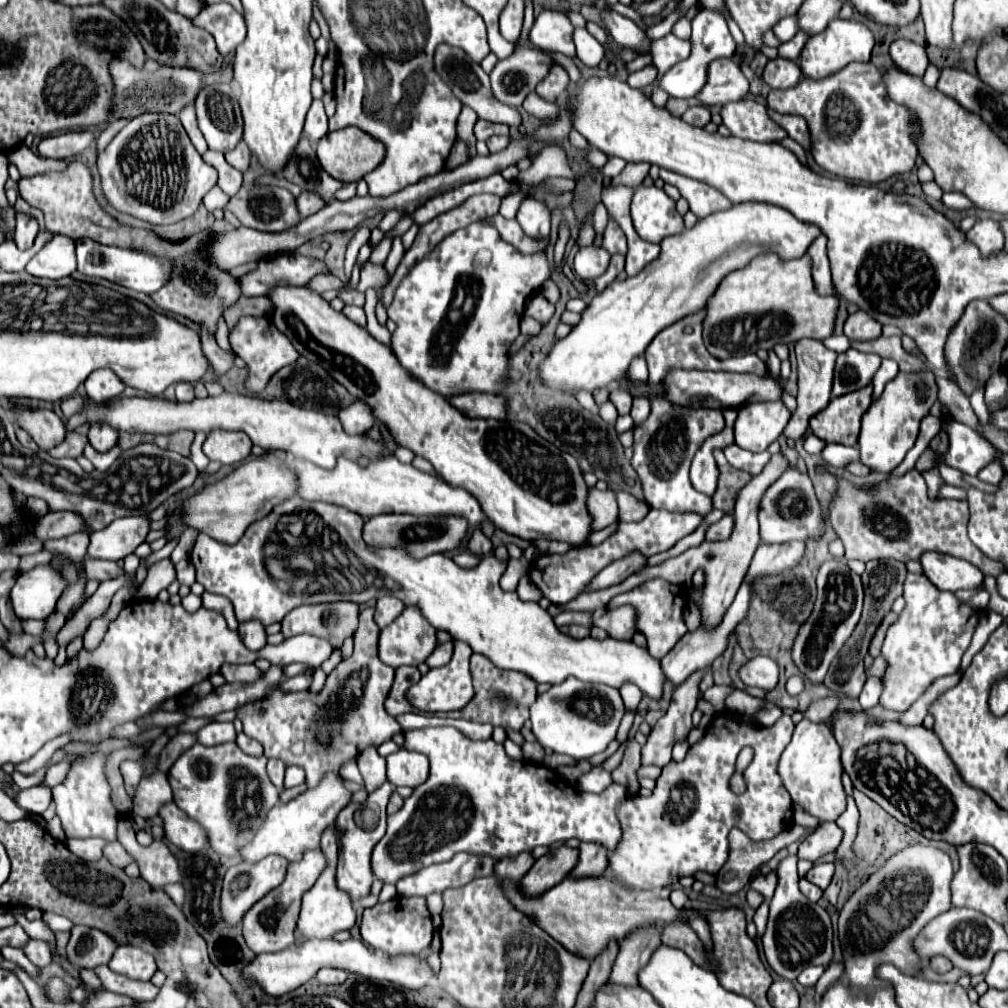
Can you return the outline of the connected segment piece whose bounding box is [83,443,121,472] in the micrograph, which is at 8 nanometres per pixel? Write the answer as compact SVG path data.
M88 443L84 448L83 455L91 461L97 470L105 472L111 467L111 464L119 458L121 449L118 446L114 446L106 453L99 453Z

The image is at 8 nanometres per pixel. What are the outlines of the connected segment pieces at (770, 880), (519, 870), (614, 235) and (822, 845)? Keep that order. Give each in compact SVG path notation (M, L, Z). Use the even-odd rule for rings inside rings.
M771 872L771 874L767 874L767 876L757 874L757 876L751 880L749 886L751 886L753 890L757 890L759 894L763 894L765 900L771 900L771 896L773 896L773 892L775 892L775 886L777 886L777 876L775 876L775 872Z
M529 852L525 854L519 854L515 858L505 858L505 860L499 860L495 864L495 876L499 876L501 880L513 880L513 882L519 882L523 878L523 874L533 866L533 858Z
M609 220L607 228L605 228L605 236L603 236L603 248L613 256L613 254L621 254L625 256L627 254L627 242L625 242L625 234L623 230L613 222Z
M823 822L819 828L809 834L801 844L799 844L799 858L801 860L819 860L821 856L835 852L841 842L841 830L837 828L835 822Z

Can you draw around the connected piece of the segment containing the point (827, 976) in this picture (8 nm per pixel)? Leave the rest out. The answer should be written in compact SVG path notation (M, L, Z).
M829 964L829 970L825 970L825 974L819 978L815 990L817 990L817 996L815 1000L819 1000L819 994L823 994L833 982L837 982L841 978L841 972L843 972L843 964Z

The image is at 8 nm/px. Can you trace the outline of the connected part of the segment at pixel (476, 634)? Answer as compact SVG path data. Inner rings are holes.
M293 496L281 502L267 518L253 522L237 544L225 544L209 538L207 534L199 534L191 550L191 562L197 568L197 582L203 584L207 592L221 594L233 602L239 622L259 620L263 626L269 626L281 622L287 612L301 604L337 600L361 604L371 598L377 600L381 596L395 596L407 606L417 604L431 626L451 632L455 640L465 640L473 648L473 652L485 654L495 666L501 666L503 670L523 672L537 684L561 684L567 676L575 676L581 682L605 684L613 688L621 688L625 682L631 682L639 686L639 690L647 698L661 700L663 686L667 682L665 672L661 670L661 660L653 658L647 648L637 646L633 640L613 640L611 636L607 636L605 640L595 640L591 636L577 640L559 632L553 618L537 602L521 602L515 592L501 590L499 578L507 566L499 562L493 554L485 556L477 568L469 570L457 566L445 554L431 554L421 560L415 560L405 552L391 548L383 548L383 554L375 554L375 550L363 542L361 530L363 518L359 514L345 510L343 506L309 502Z

